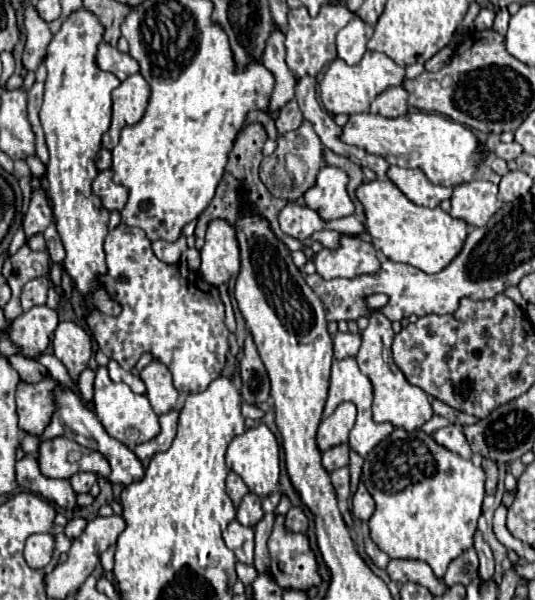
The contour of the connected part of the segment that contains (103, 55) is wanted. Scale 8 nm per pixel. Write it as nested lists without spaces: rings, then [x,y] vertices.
[[[100,43],[96,61],[98,61],[100,69],[114,73],[120,81],[124,81],[126,77],[130,77],[130,75],[134,75],[134,73],[140,71],[136,59],[132,59],[128,53],[120,53],[110,43]]]

